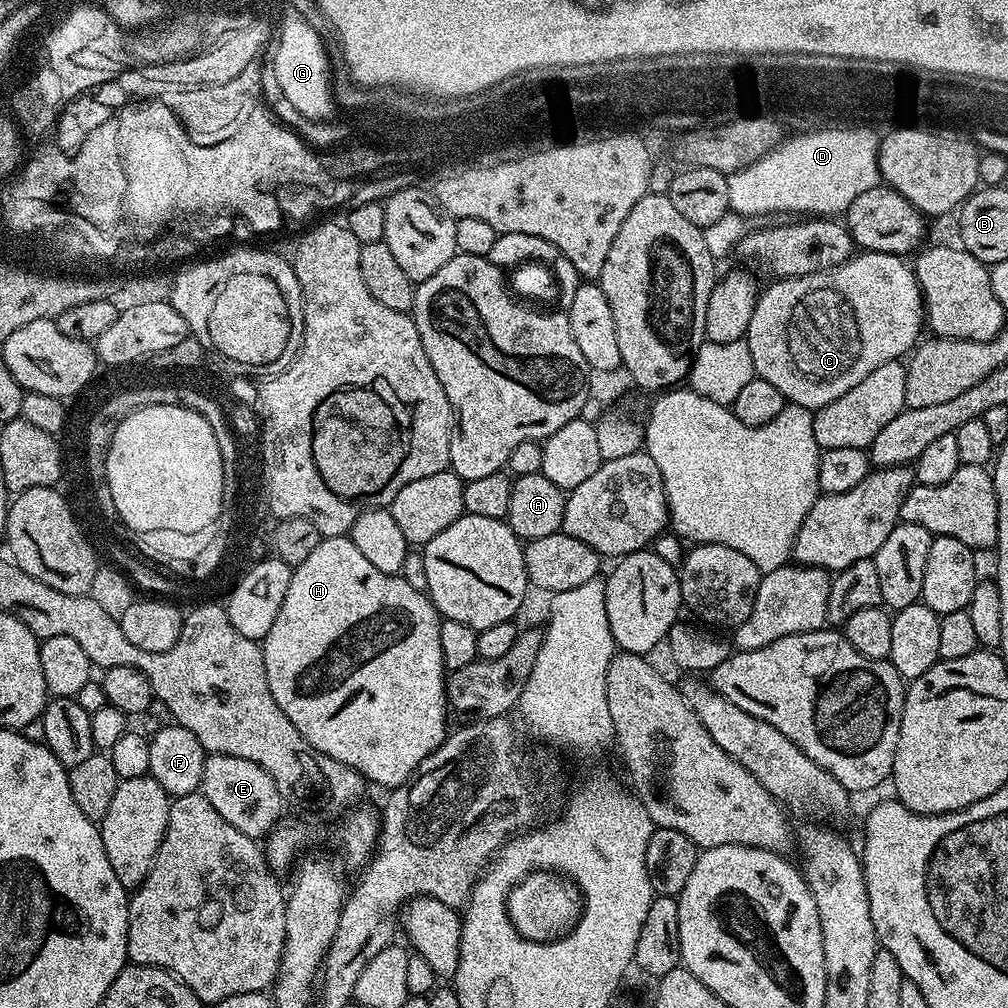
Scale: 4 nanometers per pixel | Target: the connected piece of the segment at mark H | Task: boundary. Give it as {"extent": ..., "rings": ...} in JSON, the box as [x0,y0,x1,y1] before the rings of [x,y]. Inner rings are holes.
{"extent":[262,536,449,790],"rings":[[[330,536],[321,539],[320,545],[293,571],[290,578],[290,590],[286,590],[286,598],[282,602],[282,610],[278,618],[274,618],[274,626],[270,626],[270,634],[262,641],[264,649],[264,665],[266,666],[266,682],[270,682],[270,694],[274,694],[274,702],[282,706],[282,714],[294,722],[298,734],[310,742],[312,748],[322,750],[322,754],[330,754],[338,762],[350,766],[359,772],[365,781],[373,780],[381,784],[384,790],[399,788],[401,784],[412,779],[421,762],[443,742],[449,735],[448,689],[446,687],[446,669],[442,658],[442,634],[440,621],[442,617],[432,605],[431,599],[425,593],[414,590],[402,575],[391,576],[371,562],[360,551],[358,546],[347,536]]]}

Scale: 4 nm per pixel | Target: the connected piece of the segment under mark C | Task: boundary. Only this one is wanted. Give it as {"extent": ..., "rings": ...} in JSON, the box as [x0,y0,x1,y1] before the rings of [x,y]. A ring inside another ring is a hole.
{"extent":[746,251,926,410],"rings":[[[861,251],[859,254],[853,254],[844,264],[834,266],[830,270],[822,270],[818,274],[809,276],[780,278],[772,282],[776,284],[770,285],[765,292],[763,289],[757,297],[746,333],[746,339],[750,346],[750,358],[754,358],[754,370],[757,377],[770,382],[770,386],[775,386],[784,395],[787,403],[815,410],[834,402],[834,398],[842,398],[842,394],[846,394],[846,390],[850,390],[850,386],[858,386],[858,382],[862,382],[862,378],[866,378],[866,374],[870,374],[870,370],[882,366],[882,362],[907,357],[917,347],[918,341],[921,339],[920,327],[922,329],[925,327],[926,313],[924,298],[920,284],[916,281],[913,265],[909,261],[907,264],[904,260],[907,259],[901,258],[895,252]]]}

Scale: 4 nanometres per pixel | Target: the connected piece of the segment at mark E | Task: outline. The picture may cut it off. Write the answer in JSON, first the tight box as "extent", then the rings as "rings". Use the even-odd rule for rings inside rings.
{"extent":[199,752,282,838],"rings":[[[217,752],[205,755],[202,766],[202,782],[199,791],[204,797],[234,826],[234,830],[242,830],[242,834],[253,838],[267,837],[268,833],[281,823],[280,804],[282,797],[274,778],[258,766],[258,762],[250,762],[246,758],[234,758],[230,754]]]}

